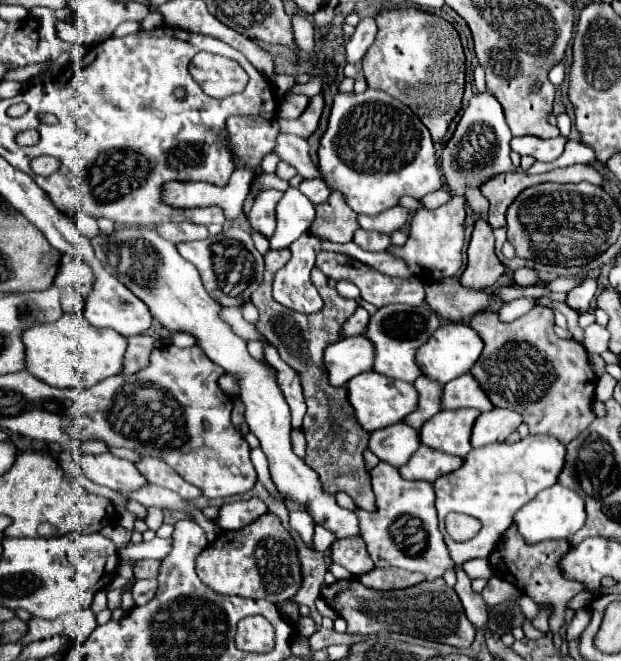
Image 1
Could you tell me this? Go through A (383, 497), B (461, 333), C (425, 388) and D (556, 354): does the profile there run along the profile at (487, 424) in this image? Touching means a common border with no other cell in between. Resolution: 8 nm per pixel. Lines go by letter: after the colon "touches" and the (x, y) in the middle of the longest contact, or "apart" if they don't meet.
A: apart
B: apart
C: apart
D: touches (511, 410)

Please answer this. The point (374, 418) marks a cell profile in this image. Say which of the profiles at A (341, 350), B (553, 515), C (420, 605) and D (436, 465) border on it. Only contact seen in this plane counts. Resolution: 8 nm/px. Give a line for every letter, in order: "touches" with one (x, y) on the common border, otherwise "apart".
A: touches (356, 375)
B: apart
C: apart
D: apart

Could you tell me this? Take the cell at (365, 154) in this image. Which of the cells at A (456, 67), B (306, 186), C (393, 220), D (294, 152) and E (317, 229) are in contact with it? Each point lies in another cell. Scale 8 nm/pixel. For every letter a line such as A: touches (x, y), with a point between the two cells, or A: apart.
A: touches (408, 106)
B: touches (325, 184)
C: touches (378, 213)
D: touches (319, 171)
E: touches (345, 202)

